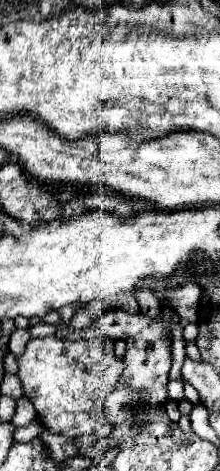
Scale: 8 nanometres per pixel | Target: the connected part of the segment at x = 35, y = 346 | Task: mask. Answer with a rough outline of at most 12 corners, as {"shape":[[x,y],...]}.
{"shape":[[30,338],[24,396],[54,434],[90,439],[112,426],[94,402],[124,362],[114,340]]}

